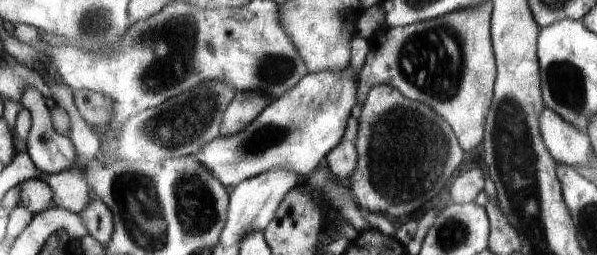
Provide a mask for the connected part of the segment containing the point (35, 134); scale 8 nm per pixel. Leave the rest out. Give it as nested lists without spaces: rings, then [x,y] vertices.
[[[35,87],[26,88],[21,101],[34,116],[28,153],[43,172],[43,178],[77,167],[72,136],[59,134],[55,130],[53,110],[49,108],[43,93]]]

